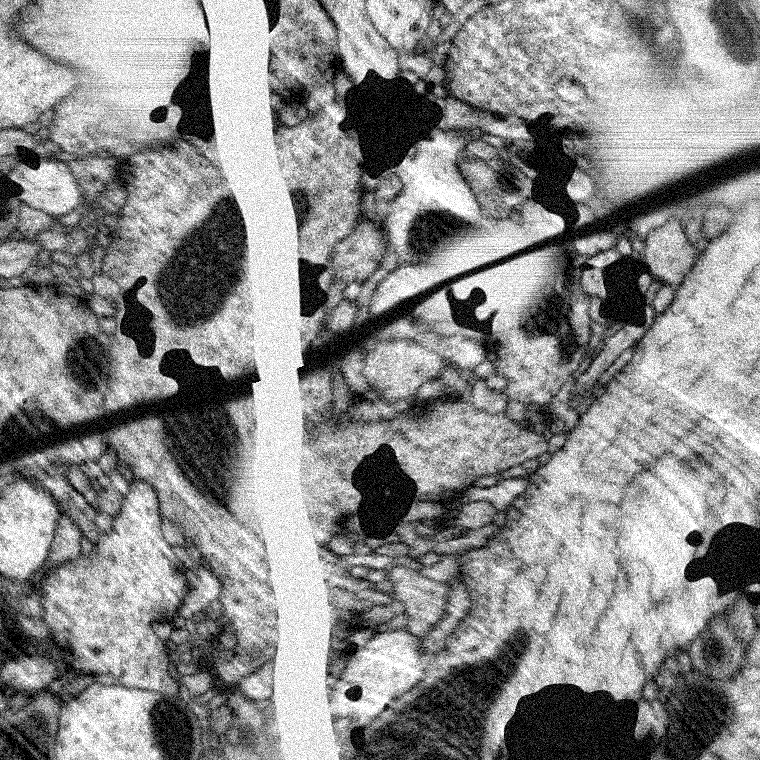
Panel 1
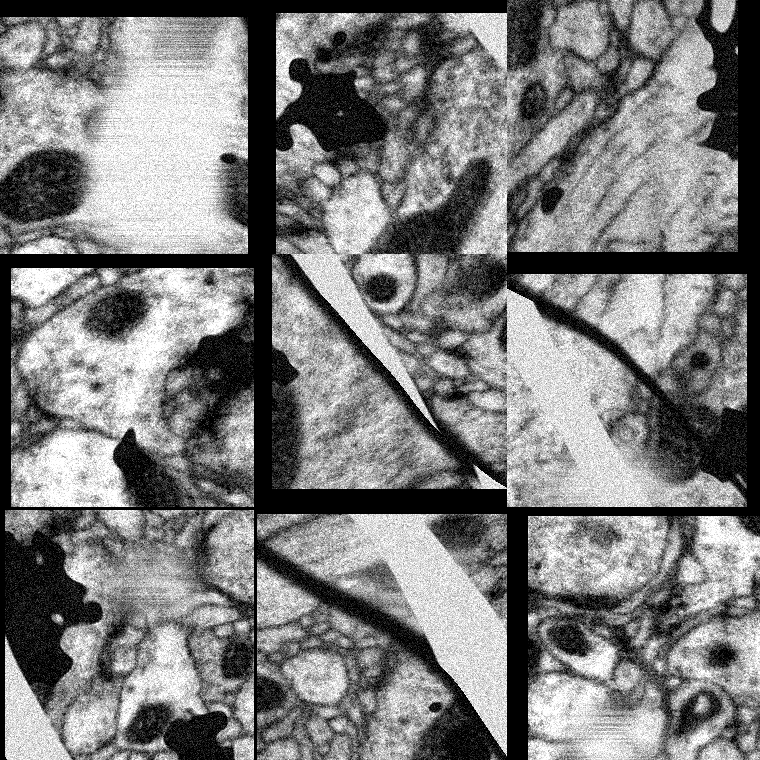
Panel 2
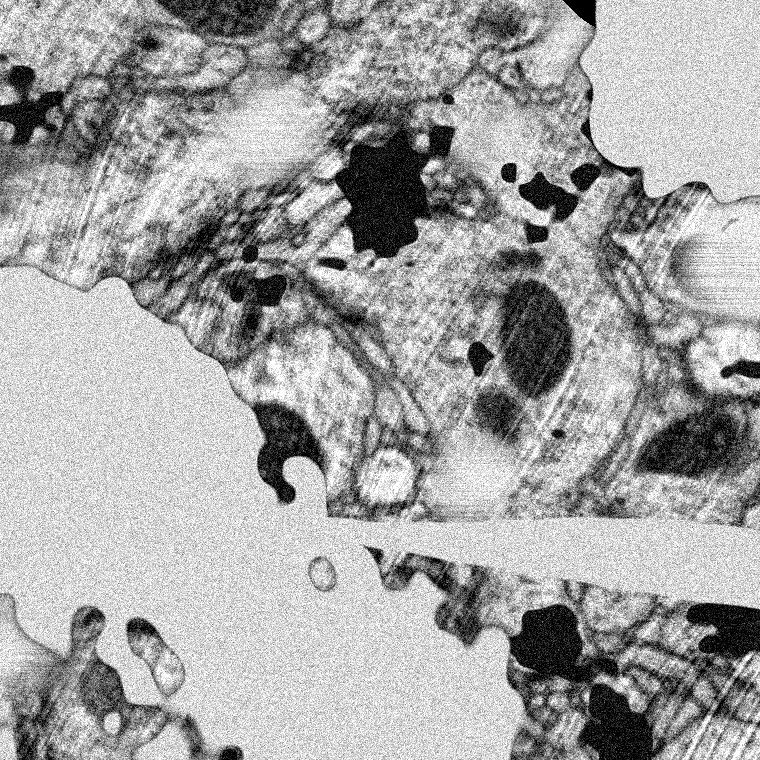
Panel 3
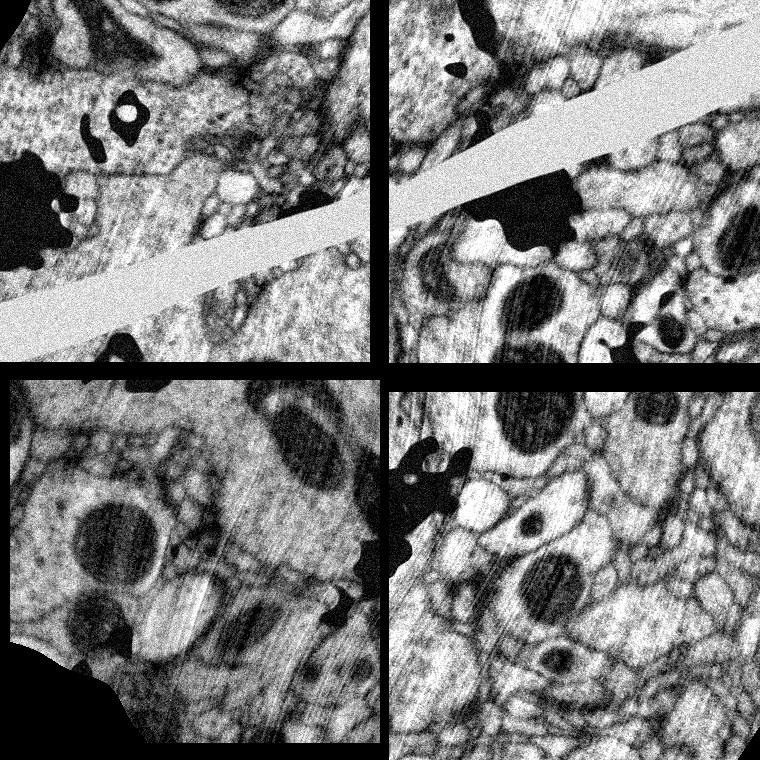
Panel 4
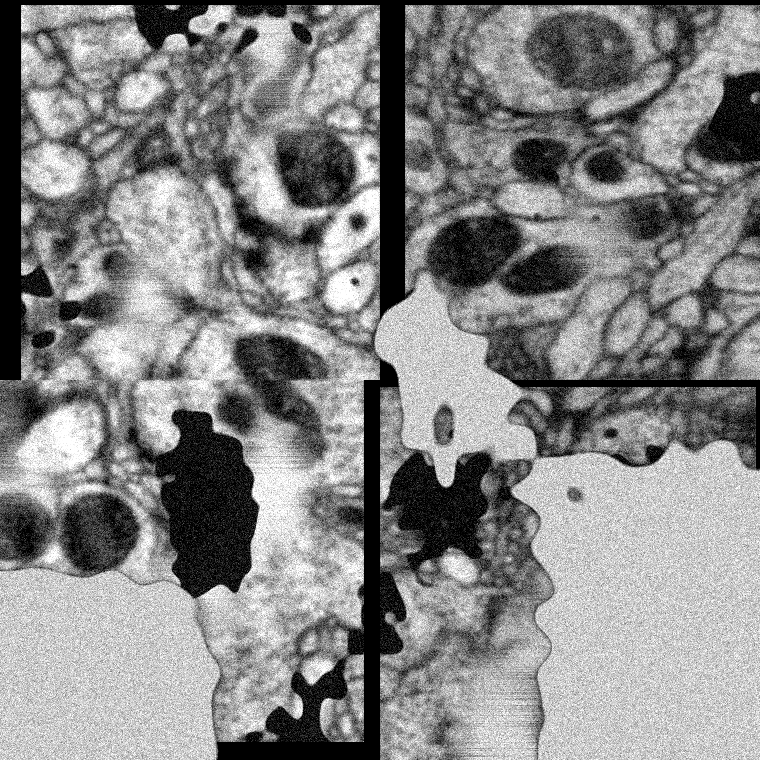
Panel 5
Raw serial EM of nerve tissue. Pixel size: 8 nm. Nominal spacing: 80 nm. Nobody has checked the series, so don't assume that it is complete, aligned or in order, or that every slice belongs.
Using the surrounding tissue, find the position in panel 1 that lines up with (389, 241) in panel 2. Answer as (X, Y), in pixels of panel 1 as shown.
(416, 691)

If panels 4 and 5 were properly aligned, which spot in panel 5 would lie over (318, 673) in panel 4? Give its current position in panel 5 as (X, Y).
(95, 304)

